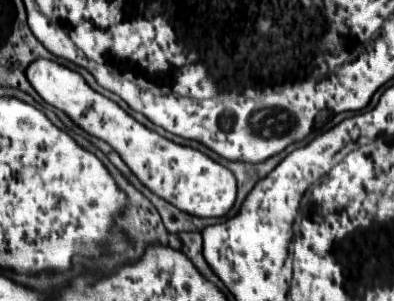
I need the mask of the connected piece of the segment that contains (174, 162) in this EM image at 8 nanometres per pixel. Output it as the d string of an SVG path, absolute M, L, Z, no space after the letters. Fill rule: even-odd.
M38 58L30 62L30 66L26 68L26 76L34 90L48 104L66 112L88 134L108 142L122 156L122 160L134 170L138 180L166 202L174 204L182 212L202 218L220 218L232 210L236 202L238 182L228 168L214 162L210 156L202 154L196 148L176 144L154 130L148 130L146 126L136 122L130 114L126 114L116 102L92 90L78 72L54 60Z

